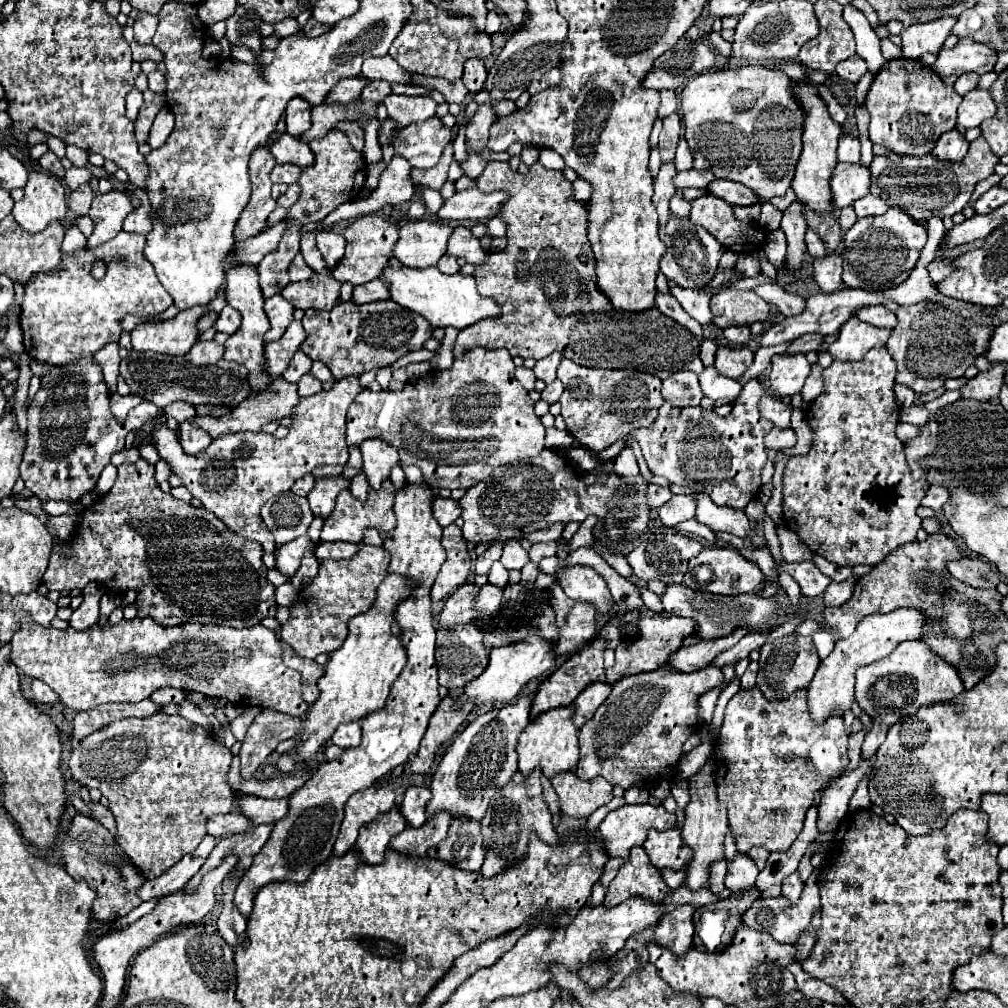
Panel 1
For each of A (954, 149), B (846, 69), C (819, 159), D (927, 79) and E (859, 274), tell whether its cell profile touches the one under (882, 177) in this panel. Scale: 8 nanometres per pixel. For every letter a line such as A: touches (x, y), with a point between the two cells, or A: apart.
A: touches (950, 161)
B: apart
C: apart
D: touches (909, 156)
E: touches (906, 213)

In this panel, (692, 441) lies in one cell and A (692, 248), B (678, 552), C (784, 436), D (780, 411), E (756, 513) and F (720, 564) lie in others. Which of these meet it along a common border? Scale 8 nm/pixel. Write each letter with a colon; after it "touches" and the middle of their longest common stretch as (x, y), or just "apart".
A: apart
B: apart
C: touches (763, 438)
D: touches (761, 414)
E: touches (749, 501)
F: apart

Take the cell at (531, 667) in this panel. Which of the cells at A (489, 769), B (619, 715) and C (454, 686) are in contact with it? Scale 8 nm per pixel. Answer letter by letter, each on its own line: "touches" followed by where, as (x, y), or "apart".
A: touches (501, 706)
B: apart
C: touches (477, 676)

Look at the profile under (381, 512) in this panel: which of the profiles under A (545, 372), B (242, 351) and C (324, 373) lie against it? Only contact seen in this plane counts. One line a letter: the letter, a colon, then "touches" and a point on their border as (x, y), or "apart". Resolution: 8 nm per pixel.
A: apart
B: apart
C: apart

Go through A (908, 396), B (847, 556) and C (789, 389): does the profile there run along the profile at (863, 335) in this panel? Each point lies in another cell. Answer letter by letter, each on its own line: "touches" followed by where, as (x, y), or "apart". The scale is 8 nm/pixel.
A: apart
B: touches (861, 358)
C: apart

